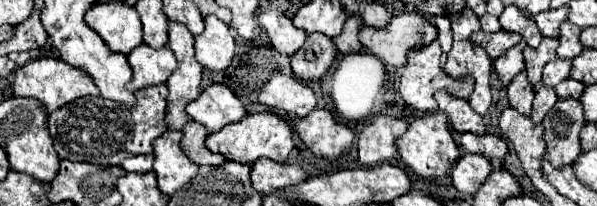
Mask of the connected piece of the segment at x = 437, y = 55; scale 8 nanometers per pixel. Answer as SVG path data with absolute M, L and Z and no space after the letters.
M435 40L429 46L423 46L421 50L409 52L407 64L403 68L403 76L401 76L401 82L399 82L399 94L411 108L417 108L417 110L423 110L423 112L435 112L437 110L437 102L435 102L433 94L437 90L447 90L451 96L467 100L469 94L473 92L473 80L471 78L453 80L453 78L445 76L445 72L441 68L441 46Z

